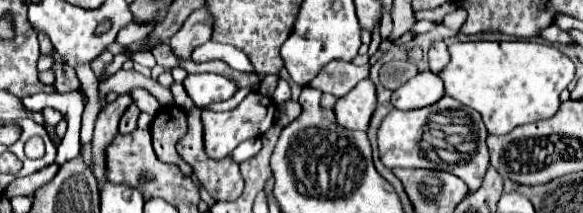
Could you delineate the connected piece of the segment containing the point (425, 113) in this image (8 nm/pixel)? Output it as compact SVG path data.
M445 95L441 101L437 101L431 107L423 107L423 109L415 109L415 111L399 111L393 109L381 123L379 127L379 157L383 161L383 165L387 165L389 169L395 167L413 167L413 169L430 169L432 170L432 161L428 160L422 155L422 149L419 147L421 143L421 135L425 131L427 119L431 113L439 113L445 109L459 109L463 108L459 101L455 101L453 97Z

